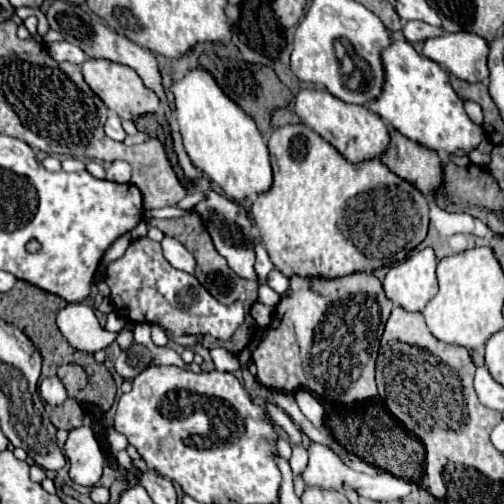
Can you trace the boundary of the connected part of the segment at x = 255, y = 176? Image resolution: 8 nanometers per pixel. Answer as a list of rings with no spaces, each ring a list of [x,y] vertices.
[[[202,69],[190,71],[172,85],[174,93],[174,123],[182,133],[184,149],[192,163],[202,169],[222,191],[234,199],[254,199],[272,187],[272,167],[268,147],[256,123],[216,85],[212,75]]]

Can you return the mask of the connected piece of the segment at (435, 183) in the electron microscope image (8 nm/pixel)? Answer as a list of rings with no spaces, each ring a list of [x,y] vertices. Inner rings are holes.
[[[390,129],[390,147],[382,155],[382,163],[392,173],[406,179],[424,195],[434,195],[442,187],[442,159],[438,153],[424,149],[402,133]]]

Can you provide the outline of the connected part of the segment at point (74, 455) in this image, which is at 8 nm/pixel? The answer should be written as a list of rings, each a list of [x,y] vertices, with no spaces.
[[[82,425],[82,427],[70,429],[68,439],[64,443],[64,453],[68,457],[70,477],[74,483],[92,487],[100,479],[104,455],[90,427]]]

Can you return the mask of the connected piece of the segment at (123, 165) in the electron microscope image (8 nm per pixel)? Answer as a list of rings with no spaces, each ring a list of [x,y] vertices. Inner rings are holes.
[[[114,161],[106,171],[106,179],[114,183],[128,183],[130,181],[130,165],[126,161]]]

